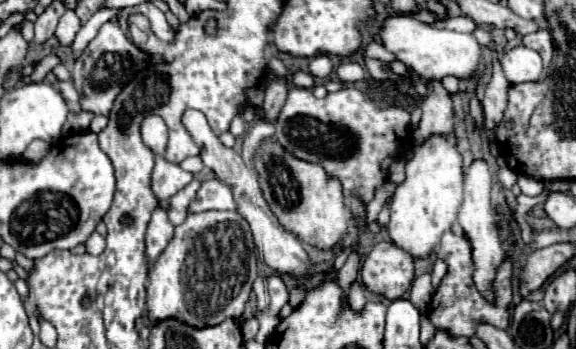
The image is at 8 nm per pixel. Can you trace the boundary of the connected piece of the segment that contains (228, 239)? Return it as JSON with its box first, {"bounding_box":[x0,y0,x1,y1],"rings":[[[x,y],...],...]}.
{"bounding_box":[146,211,256,327],"rings":[[[238,211],[192,213],[176,227],[174,239],[150,269],[146,287],[150,325],[168,317],[192,327],[212,327],[224,319],[236,319],[244,311],[256,275],[252,231]]]}

